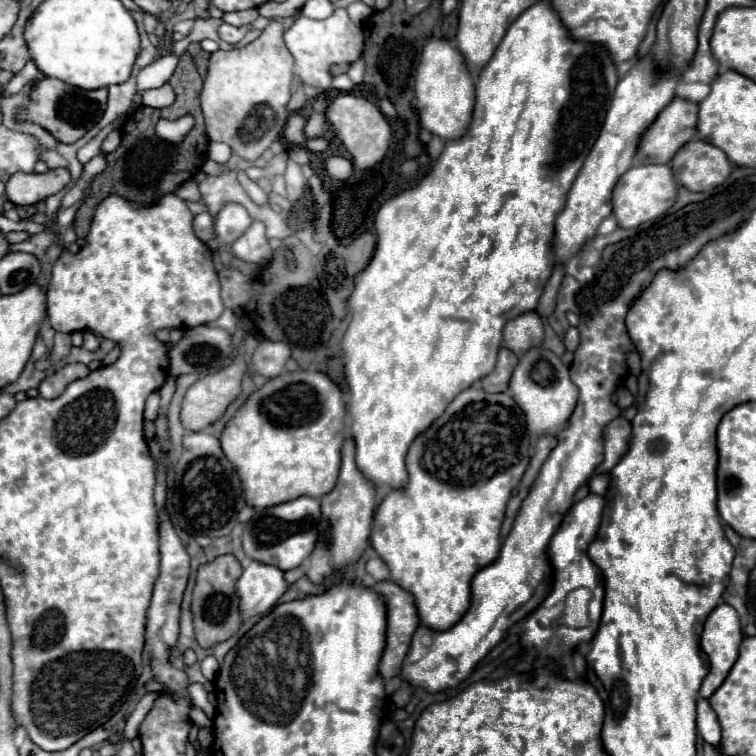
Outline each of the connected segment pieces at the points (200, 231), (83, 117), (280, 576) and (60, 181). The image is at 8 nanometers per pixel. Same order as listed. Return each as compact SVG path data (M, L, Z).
M202 212L202 214L198 214L194 218L194 232L206 244L212 240L212 236L214 236L214 222L212 222L212 216L208 212Z
M44 76L38 82L34 82L26 108L18 112L18 120L32 122L32 124L38 124L38 126L46 128L58 142L74 144L102 118L104 108L106 108L106 98L108 98L106 88L82 90L82 88L70 86L62 80Z
M252 560L236 582L242 618L246 620L250 616L270 612L278 604L286 588L288 582L284 578L284 570L272 564L260 564L258 560Z
M66 168L48 170L44 174L14 174L6 182L6 198L14 204L36 204L48 196L60 192L70 182L70 172Z

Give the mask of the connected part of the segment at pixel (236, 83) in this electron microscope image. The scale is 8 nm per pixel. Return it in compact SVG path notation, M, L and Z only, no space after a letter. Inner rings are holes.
M272 20L262 34L250 42L244 48L232 48L232 50L218 50L210 56L210 66L208 66L208 76L204 80L200 104L206 120L206 134L212 142L226 142L234 154L246 158L246 160L256 160L264 150L272 146L272 142L278 140L278 136L284 130L288 112L286 104L290 100L290 88L292 88L292 66L294 58L288 52L284 40L282 40L282 24Z

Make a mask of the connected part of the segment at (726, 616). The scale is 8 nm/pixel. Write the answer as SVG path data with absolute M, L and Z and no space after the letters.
M728 604L716 606L706 618L700 640L700 646L710 660L710 672L700 688L702 698L708 700L716 692L716 688L720 688L730 668L738 660L740 642L742 642L742 624L738 612Z

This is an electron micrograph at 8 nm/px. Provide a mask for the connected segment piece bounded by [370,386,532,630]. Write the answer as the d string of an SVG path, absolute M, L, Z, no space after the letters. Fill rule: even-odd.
M466 388L464 392L460 392L450 406L444 410L444 414L440 418L436 418L428 430L424 430L422 434L416 436L416 440L412 442L408 456L406 456L406 468L408 468L408 484L404 488L398 490L390 490L388 496L382 500L382 504L378 506L378 512L374 516L374 526L372 526L372 548L380 554L380 558L388 564L392 576L390 580L396 582L398 586L402 586L404 590L412 592L416 598L416 606L418 606L418 614L420 614L420 622L432 630L446 630L450 626L454 626L464 612L470 606L470 580L472 576L492 564L492 560L496 560L496 556L500 554L500 526L504 520L504 510L506 504L512 496L512 490L518 486L524 470L530 464L530 454L532 454L532 438L526 432L526 424L524 424L524 412L520 412L520 408L516 408L516 400L512 400L510 392L500 392L500 394L488 394L482 388Z

